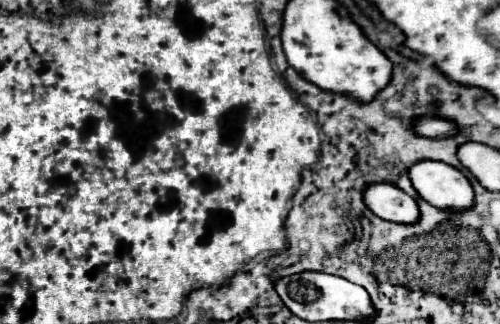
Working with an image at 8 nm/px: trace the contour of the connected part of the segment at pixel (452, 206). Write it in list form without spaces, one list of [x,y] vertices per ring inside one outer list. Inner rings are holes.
[[[424,160],[410,168],[410,180],[416,192],[438,210],[464,212],[474,206],[474,190],[454,166]]]

